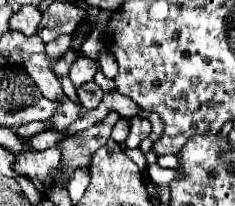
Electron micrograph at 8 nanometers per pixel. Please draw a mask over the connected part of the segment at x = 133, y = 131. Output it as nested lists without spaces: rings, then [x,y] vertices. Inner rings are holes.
[[[140,115],[130,117],[128,123],[130,123],[130,135],[128,135],[128,139],[126,139],[124,143],[126,143],[126,147],[132,149],[132,147],[138,147],[138,145],[150,135],[152,125],[150,125],[148,119],[144,119],[144,117],[140,117]]]

